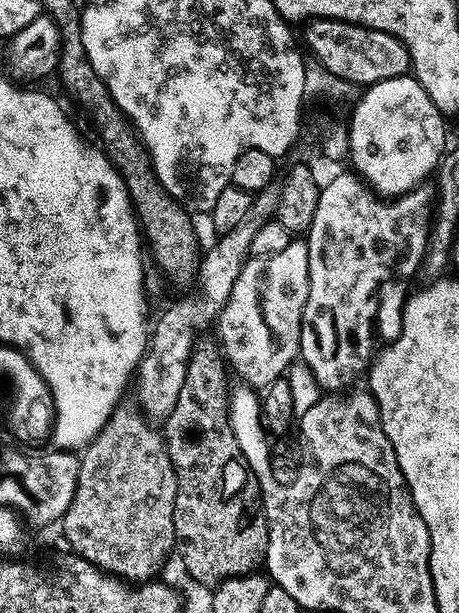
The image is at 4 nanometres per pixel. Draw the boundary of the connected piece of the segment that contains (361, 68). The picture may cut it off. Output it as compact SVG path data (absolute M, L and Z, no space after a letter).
M308 20L304 28L307 29L303 36L301 32L301 40L305 48L307 43L309 56L311 51L310 59L352 86L370 86L411 72L411 56L401 41L393 38L393 34L344 20Z

